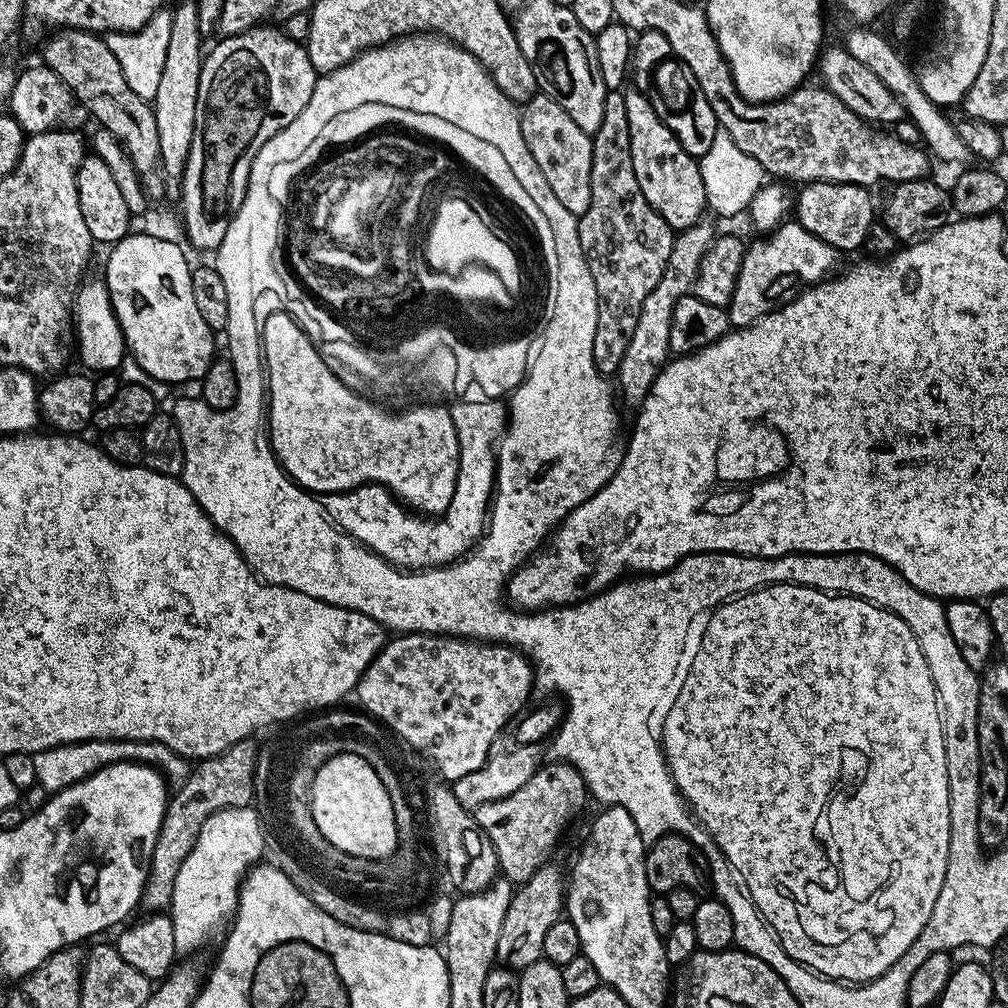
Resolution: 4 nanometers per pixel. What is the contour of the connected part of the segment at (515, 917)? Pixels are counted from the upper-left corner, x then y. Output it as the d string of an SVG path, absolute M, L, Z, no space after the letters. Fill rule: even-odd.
M549 862L540 868L524 884L512 893L510 910L506 910L506 919L502 921L502 934L498 934L497 961L508 968L522 970L545 955L544 943L566 908L566 876Z

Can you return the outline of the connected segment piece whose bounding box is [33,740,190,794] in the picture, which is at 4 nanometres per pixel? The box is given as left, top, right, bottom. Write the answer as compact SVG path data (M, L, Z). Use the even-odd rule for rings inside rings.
M83 740L77 744L59 744L37 752L33 755L33 760L36 783L41 784L50 794L61 792L63 788L85 780L99 768L106 767L107 764L121 762L150 764L176 786L183 784L190 771L189 761L185 757L170 750L165 744L159 744L157 740Z

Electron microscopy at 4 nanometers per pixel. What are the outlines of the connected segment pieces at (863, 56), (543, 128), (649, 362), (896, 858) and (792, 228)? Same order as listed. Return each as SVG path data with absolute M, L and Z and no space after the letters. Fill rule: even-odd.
M852 26L848 37L842 40L843 47L847 48L850 54L854 54L854 58L858 58L858 62L870 66L870 70L874 70L874 74L878 74L878 78L882 78L882 82L886 82L886 86L890 86L890 90L894 90L894 94L898 94L898 98L904 104L907 119L909 121L912 119L916 123L917 130L920 131L921 138L919 137L919 139L922 141L923 147L937 161L969 159L968 147L966 142L962 142L955 123L951 119L948 121L940 113L943 112L941 105L930 102L930 98L926 98L914 68L911 68L896 53L895 46L897 47L897 45L887 35L885 35L886 37L879 36L878 33L871 32L872 30L868 26Z
M537 94L523 101L520 108L520 125L522 138L526 138L526 150L534 154L534 162L538 162L546 182L554 190L554 194L570 210L570 214L581 216L586 214L586 206L590 206L590 162L592 161L592 138L586 131L574 123L574 118L554 98Z
M707 222L691 224L673 239L670 262L666 262L666 270L662 270L662 278L658 278L658 286L654 286L654 290L650 290L650 294L646 294L646 302L642 302L642 310L638 314L638 326L634 326L630 346L626 346L626 354L622 354L620 369L614 374L623 403L625 400L632 406L639 406L646 398L650 386L654 386L654 378L658 378L658 374L668 363L670 359L670 318L674 314L674 306L678 302L678 298L691 293L692 284L696 281L698 274L698 266L702 262L702 254L706 254L713 239L714 231L712 232L712 228Z
M770 584L712 609L707 617L708 632L712 637L695 645L690 665L683 675L682 690L674 706L663 713L662 747L668 769L672 771L672 781L679 788L684 803L732 863L736 875L756 903L760 915L776 933L786 954L829 980L859 986L886 974L886 970L910 950L914 938L922 934L922 926L926 926L926 918L930 918L930 910L934 910L934 902L938 902L938 893L946 878L950 850L950 786L946 782L946 746L942 746L940 701L936 699L936 687L930 678L930 666L926 666L922 646L918 646L918 638L914 638L910 626L906 626L902 618L869 600L859 600L857 596L822 592L824 620L810 620L808 610L808 630L796 634L800 640L792 640L790 636L782 640L782 636L778 638L770 632L774 630L774 624L770 622L776 618L782 620L782 616L792 618L794 614L788 612L788 606L798 598L800 584ZM802 636L820 642L802 642Z
M785 222L779 228L767 233L763 238L756 238L753 244L749 243L744 249L742 258L742 270L738 270L738 282L734 285L734 298L730 298L728 307L728 323L732 328L745 328L758 318L776 311L784 304L788 304L806 288L820 283L833 271L838 253L836 249L830 247L822 238L814 238L798 222Z

